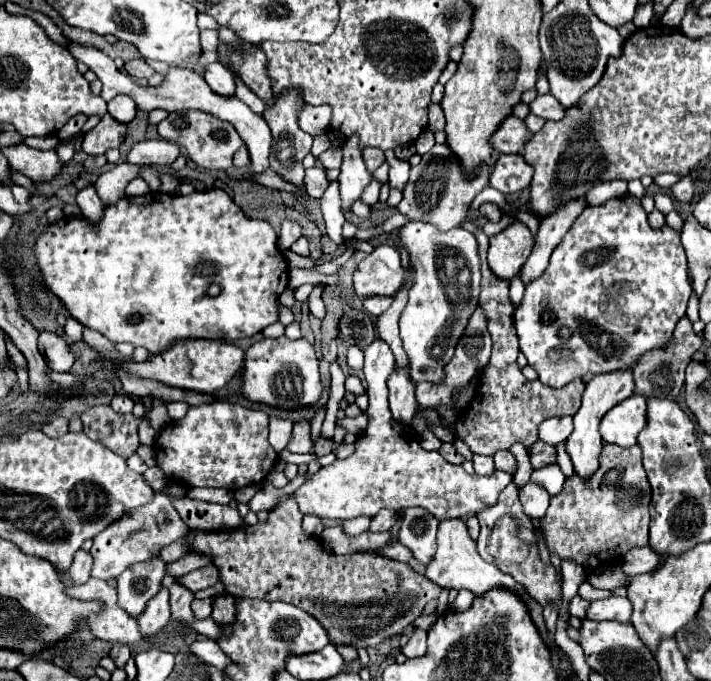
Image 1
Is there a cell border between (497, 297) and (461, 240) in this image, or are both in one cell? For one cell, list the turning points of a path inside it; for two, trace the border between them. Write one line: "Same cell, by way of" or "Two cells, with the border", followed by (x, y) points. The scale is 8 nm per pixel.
Two cells, with the border (461, 226), (464, 229), (471, 231), (476, 236), (478, 242), (478, 255), (481, 261), (481, 293), (479, 298), (479, 308)

